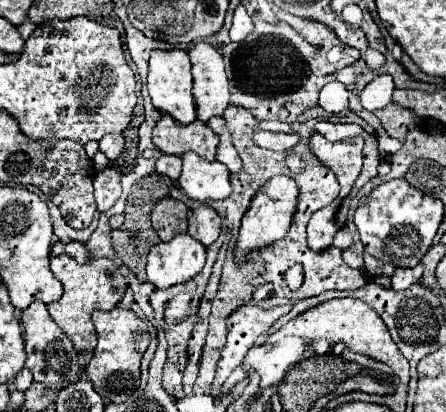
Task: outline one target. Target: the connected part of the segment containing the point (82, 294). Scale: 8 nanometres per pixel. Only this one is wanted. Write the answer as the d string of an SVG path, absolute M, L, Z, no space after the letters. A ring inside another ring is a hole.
M57 255L51 259L51 271L63 283L65 291L59 301L47 305L49 315L71 337L75 349L79 351L79 363L87 367L97 345L97 333L91 323L91 313L93 309L115 309L127 289L127 281L111 259L91 259L89 263L79 265L73 261L73 257Z

